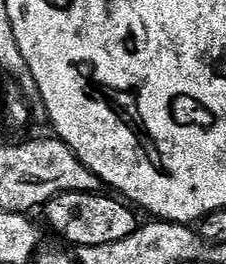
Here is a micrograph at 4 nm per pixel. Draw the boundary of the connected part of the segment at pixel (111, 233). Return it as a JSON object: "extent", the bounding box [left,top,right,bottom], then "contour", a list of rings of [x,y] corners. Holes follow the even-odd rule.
{"extent":[45,192,141,247],"contour":[[[106,192],[62,193],[45,207],[47,221],[59,237],[64,237],[72,247],[84,245],[97,247],[101,243],[117,243],[117,239],[129,239],[141,221],[135,218],[136,210],[126,200]],[[111,196],[111,197],[106,197]]]}

